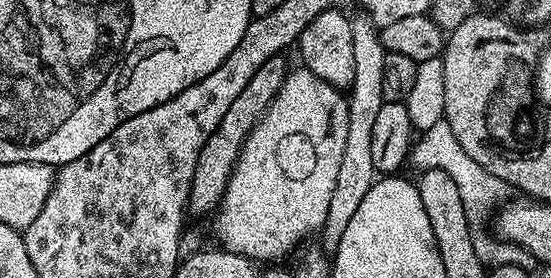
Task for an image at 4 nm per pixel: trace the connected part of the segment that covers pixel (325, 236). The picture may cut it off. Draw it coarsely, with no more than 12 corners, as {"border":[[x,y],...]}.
{"border":[[352,21],[348,137],[320,231],[337,251],[374,186],[372,128],[387,102],[379,27]]}

